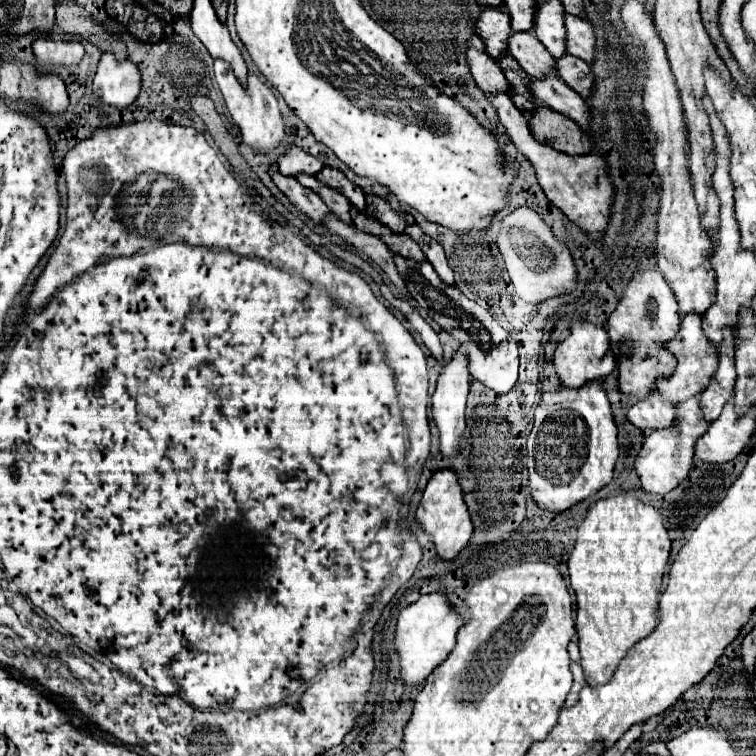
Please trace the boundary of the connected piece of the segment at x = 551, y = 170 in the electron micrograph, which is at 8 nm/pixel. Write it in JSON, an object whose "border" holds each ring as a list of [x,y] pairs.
{"border":[[[487,93],[485,97],[495,107],[499,123],[505,127],[505,133],[509,135],[517,151],[531,161],[537,173],[537,181],[545,191],[547,199],[555,207],[559,207],[573,223],[577,223],[583,231],[587,231],[593,239],[597,239],[597,235],[601,235],[607,227],[607,213],[613,199],[613,185],[605,177],[605,169],[607,169],[605,161],[591,153],[573,157],[573,155],[555,151],[553,147],[547,147],[543,143],[537,143],[529,133],[525,115],[511,103],[511,99],[507,99],[507,93]]]}

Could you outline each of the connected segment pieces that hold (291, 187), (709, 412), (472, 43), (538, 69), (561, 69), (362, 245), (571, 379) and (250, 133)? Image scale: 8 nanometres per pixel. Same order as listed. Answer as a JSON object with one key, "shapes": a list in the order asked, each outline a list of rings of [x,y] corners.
{"shapes":[[[[271,165],[269,175],[273,179],[273,183],[287,195],[287,199],[301,211],[305,213],[311,221],[315,221],[317,225],[323,223],[323,219],[329,215],[327,205],[319,199],[319,195],[315,195],[313,191],[307,191],[307,187],[303,187],[301,183],[297,183],[297,179],[287,179],[283,175],[279,175],[277,165]]],[[[729,327],[723,329],[723,341],[719,345],[719,367],[713,375],[711,383],[701,393],[701,407],[707,421],[715,421],[723,409],[723,405],[733,397],[735,385],[735,361],[733,361],[735,345],[733,333]]],[[[477,35],[467,39],[467,65],[475,83],[483,91],[507,91],[507,79],[499,67],[495,67],[495,59],[485,53],[483,41]]],[[[519,31],[513,33],[507,41],[507,51],[509,55],[521,65],[523,71],[527,71],[527,75],[531,77],[543,77],[551,71],[551,53],[539,43],[539,39],[535,39],[533,31]]],[[[563,55],[555,59],[555,73],[583,99],[591,95],[593,75],[591,75],[591,67],[583,59],[573,57],[573,55]]],[[[329,215],[325,219],[325,225],[329,227],[331,233],[339,235],[345,243],[349,243],[351,247],[355,247],[359,253],[367,255],[373,263],[377,263],[381,267],[381,271],[391,279],[391,283],[405,295],[409,295],[407,287],[405,287],[405,281],[403,277],[399,275],[397,267],[395,267],[395,261],[393,261],[393,253],[387,249],[387,245],[375,237],[375,235],[367,235],[351,225],[345,225],[345,223],[339,223],[339,219],[335,219],[335,215]]],[[[585,321],[571,323],[567,339],[559,343],[555,349],[553,365],[561,383],[567,387],[581,387],[581,383],[595,381],[603,375],[609,375],[615,369],[615,355],[611,351],[611,343],[605,327],[595,323],[585,323]]],[[[215,61],[215,79],[225,97],[225,103],[227,103],[227,109],[229,109],[233,121],[239,125],[243,143],[249,145],[255,153],[269,153],[269,151],[277,149],[285,139],[285,121],[281,117],[277,97],[267,87],[267,83],[263,83],[255,73],[249,71],[247,89],[241,89],[231,67],[227,67],[227,63],[221,63],[221,61]]]]}

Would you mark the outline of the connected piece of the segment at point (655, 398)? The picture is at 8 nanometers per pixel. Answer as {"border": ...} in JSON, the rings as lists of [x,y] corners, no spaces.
{"border":[[[653,389],[651,395],[647,395],[647,399],[637,401],[627,411],[627,419],[635,427],[643,429],[643,433],[649,433],[655,427],[671,427],[675,419],[675,407],[663,399],[659,389]]]}

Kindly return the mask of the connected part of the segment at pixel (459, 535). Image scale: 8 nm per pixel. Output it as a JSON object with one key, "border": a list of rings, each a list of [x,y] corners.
{"border":[[[449,469],[435,471],[435,475],[431,477],[431,481],[427,483],[427,487],[423,491],[423,499],[417,507],[415,521],[423,527],[423,531],[429,537],[433,537],[435,553],[439,559],[451,561],[457,557],[457,553],[461,549],[465,549],[465,545],[469,543],[469,537],[473,533],[473,523],[471,523],[467,505],[465,505],[463,495],[461,495],[461,487],[459,487],[453,471],[449,471]]]}

